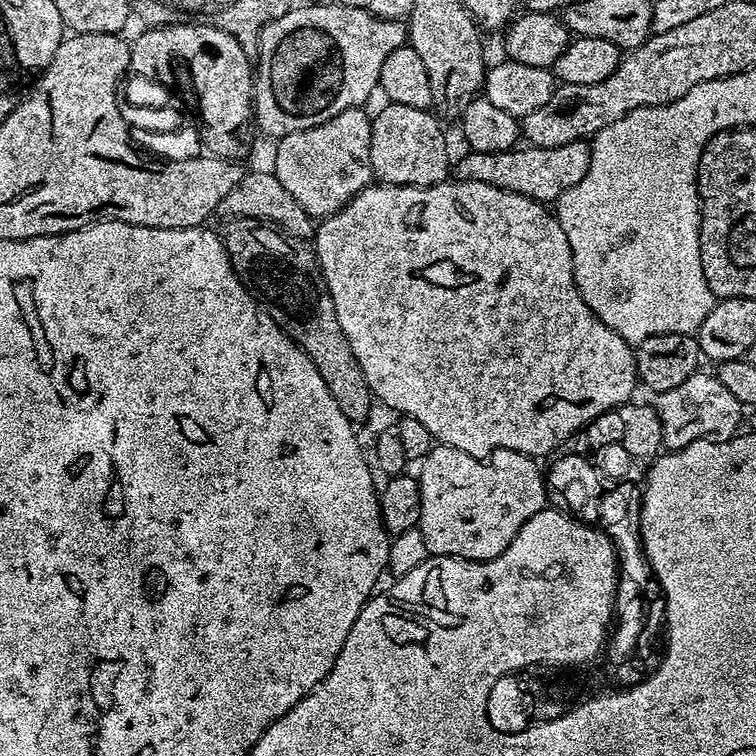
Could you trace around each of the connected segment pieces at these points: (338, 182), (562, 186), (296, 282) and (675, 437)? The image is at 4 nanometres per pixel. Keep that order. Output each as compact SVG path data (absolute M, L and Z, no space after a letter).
M363 107L342 110L322 126L298 130L275 141L278 182L290 190L298 206L313 218L332 216L346 206L364 188L373 183L370 166L370 130L372 121Z
M575 140L557 148L534 148L520 146L510 152L473 152L465 151L460 161L455 161L456 180L486 182L486 186L501 188L514 194L522 194L531 200L554 202L570 186L578 186L586 178L592 153L588 140Z
M232 218L225 224L228 225L222 231L224 249L244 288L253 300L268 309L270 318L308 355L310 362L318 366L318 374L322 374L322 382L334 394L338 410L353 425L360 426L372 412L374 397L362 366L358 366L358 358L354 358L354 350L350 350L350 342L346 342L346 334L342 334L342 326L338 326L338 314L316 260L315 247L306 240L293 240L258 220Z
M704 370L696 371L686 378L674 390L666 390L655 397L654 407L662 422L663 447L670 452L677 452L690 446L696 440L728 440L737 435L740 428L742 406L726 386L722 386L719 375L707 376Z

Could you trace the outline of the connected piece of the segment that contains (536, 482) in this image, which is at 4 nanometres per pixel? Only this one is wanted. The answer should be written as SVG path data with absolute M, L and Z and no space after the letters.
M437 443L430 450L430 454L419 461L418 479L420 481L420 489L422 490L422 514L420 515L420 523L418 525L422 538L426 538L426 546L429 553L434 556L458 556L462 560L489 560L498 554L502 554L506 550L506 546L510 546L510 542L518 534L518 530L522 530L522 526L530 518L534 518L534 514L538 514L546 507L546 476L535 459L530 456L524 456L520 452L514 450L506 450L500 448L491 456L483 458L479 456L471 456L457 448L451 448L449 444Z

